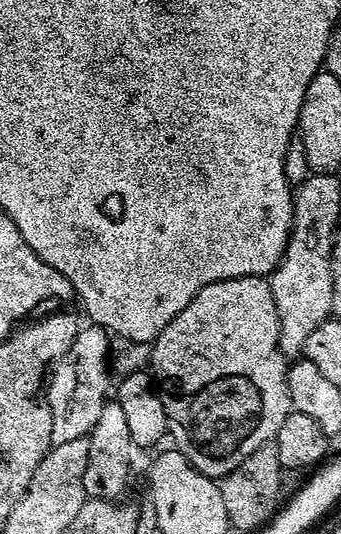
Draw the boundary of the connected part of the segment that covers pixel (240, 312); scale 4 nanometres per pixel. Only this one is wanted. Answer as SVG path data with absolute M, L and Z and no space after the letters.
M235 277L202 287L202 291L198 291L198 295L194 295L194 299L190 299L190 303L186 303L186 307L182 307L182 311L178 311L178 315L170 319L170 323L166 323L164 330L156 336L155 341L151 342L151 347L150 369L158 382L160 398L169 419L168 433L170 441L172 437L171 444L179 449L182 455L186 455L189 463L202 475L223 479L226 474L239 467L247 457L254 455L258 447L269 444L275 438L278 427L282 427L288 414L293 412L288 394L289 362L280 349L280 320L278 311L274 307L272 286L264 277Z

